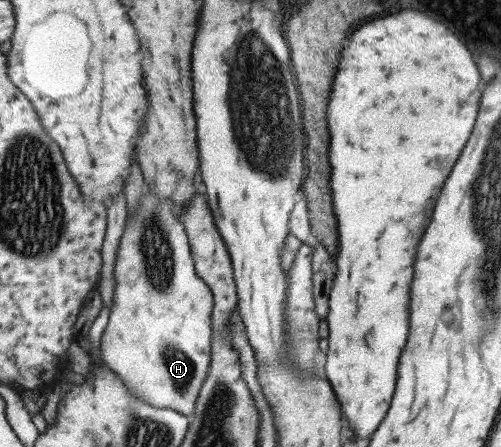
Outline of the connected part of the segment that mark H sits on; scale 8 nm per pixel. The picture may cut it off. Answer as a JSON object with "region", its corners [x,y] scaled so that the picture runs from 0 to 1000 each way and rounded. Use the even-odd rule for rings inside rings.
{"region":[[[285,407],[281,456],[261,490],[250,494],[226,617],[230,651],[218,687],[218,718],[198,761],[198,794],[206,812],[234,834],[242,857],[277,897],[309,915],[341,915],[379,931],[413,839],[421,803],[423,655],[391,613],[369,510],[349,481],[339,447],[313,447]]]}

